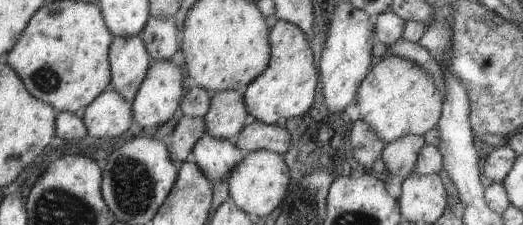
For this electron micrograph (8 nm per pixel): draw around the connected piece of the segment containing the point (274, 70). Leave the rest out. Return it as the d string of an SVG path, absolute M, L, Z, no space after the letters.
M277 19L269 28L269 45L270 58L266 68L241 90L241 97L248 114L256 120L266 124L283 124L310 108L318 72L306 35L295 24Z

